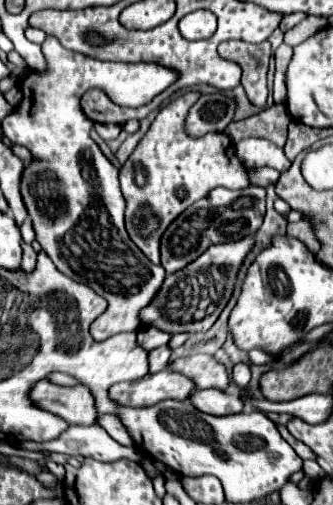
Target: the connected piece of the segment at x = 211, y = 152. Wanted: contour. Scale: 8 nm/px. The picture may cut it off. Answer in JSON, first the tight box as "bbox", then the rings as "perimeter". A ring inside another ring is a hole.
{"bbox":[119,93,251,263],"perimeter":[[[185,93],[177,99],[173,99],[167,107],[163,107],[155,121],[151,123],[151,129],[147,131],[147,135],[139,141],[139,145],[135,147],[135,151],[129,155],[129,159],[123,163],[121,173],[119,173],[119,181],[121,181],[121,191],[123,197],[127,201],[127,211],[125,211],[125,225],[129,231],[131,241],[153,261],[159,263],[159,239],[163,235],[163,231],[169,227],[169,223],[181,215],[191,203],[203,199],[209,195],[209,191],[213,191],[215,187],[225,187],[225,189],[245,189],[247,185],[251,185],[249,181],[249,173],[247,167],[239,161],[239,157],[235,155],[235,147],[231,143],[231,139],[225,133],[207,133],[203,137],[189,137],[185,133],[185,119],[189,109],[195,105],[195,101],[201,97],[201,93]]]}

